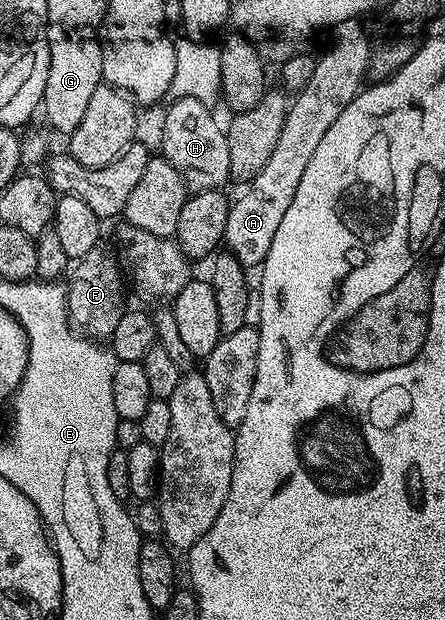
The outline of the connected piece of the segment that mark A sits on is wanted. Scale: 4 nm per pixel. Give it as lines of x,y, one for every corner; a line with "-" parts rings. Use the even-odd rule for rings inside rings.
361,20
345,21
333,26
334,43
323,57
316,60
316,71
312,71
312,79
289,102
284,131
280,131
280,139
276,139
276,147
268,163
249,182
246,194
234,201
227,213
227,227
224,238
225,248
244,266
258,267
266,260
272,247
272,239
276,239
276,231
288,207
292,207
292,195
296,195
296,187
300,187
300,179
304,176
304,167
314,159
316,147
320,147
320,139
324,139
324,131
340,119
340,111
352,103
354,96
363,88
370,67
370,42
362,30

